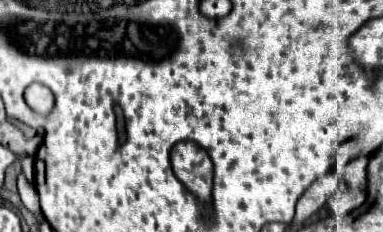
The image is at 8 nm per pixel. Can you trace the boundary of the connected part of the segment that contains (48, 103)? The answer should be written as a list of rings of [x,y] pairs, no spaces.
[[[31,84],[25,90],[25,102],[39,114],[49,114],[55,106],[55,98],[53,98],[51,90],[43,84]]]

